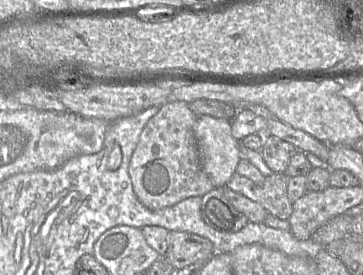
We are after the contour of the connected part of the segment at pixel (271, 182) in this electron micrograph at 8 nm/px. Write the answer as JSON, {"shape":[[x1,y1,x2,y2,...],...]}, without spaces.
{"shape":[[235,172,226,187,262,205,273,216,288,220,292,214,293,203,287,193,289,177,285,173,266,176,262,185]]}

